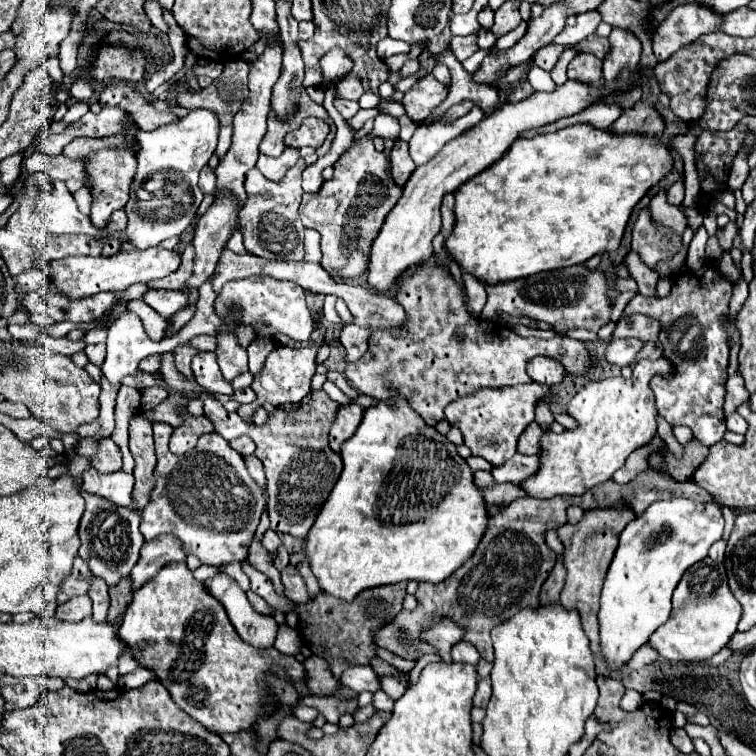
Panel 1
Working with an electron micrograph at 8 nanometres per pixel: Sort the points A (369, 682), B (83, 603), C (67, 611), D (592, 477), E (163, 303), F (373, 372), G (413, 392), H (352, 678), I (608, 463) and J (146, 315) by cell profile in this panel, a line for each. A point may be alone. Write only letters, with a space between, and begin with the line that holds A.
A H
B C
D I
E
F G
J

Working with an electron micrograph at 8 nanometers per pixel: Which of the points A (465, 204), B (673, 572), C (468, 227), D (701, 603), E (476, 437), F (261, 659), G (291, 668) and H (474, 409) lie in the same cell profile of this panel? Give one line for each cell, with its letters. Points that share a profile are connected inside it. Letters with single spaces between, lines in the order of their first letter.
A C
B
D
E H
F G

